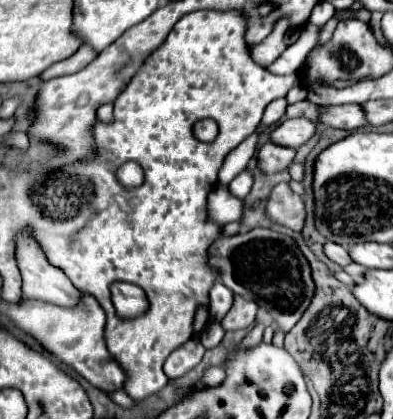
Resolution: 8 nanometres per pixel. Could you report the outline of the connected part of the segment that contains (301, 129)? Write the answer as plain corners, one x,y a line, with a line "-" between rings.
287,119
273,133
271,143
297,149
315,135
315,123
309,119

